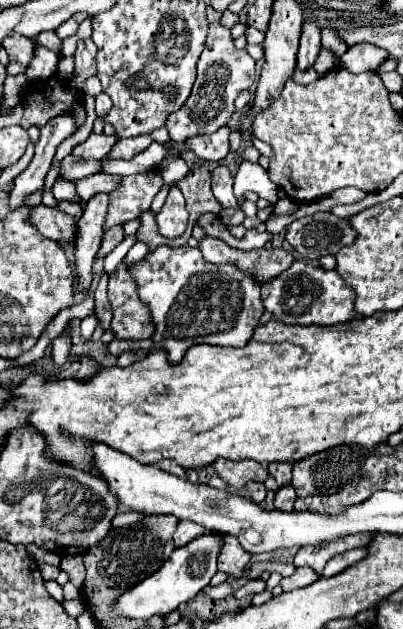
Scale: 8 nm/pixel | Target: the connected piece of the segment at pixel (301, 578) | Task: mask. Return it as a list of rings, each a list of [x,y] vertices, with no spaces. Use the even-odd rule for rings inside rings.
[[[299,567],[299,569],[295,569],[295,573],[291,577],[281,579],[281,587],[283,587],[283,591],[293,591],[293,589],[311,585],[317,579],[319,579],[319,573],[315,573],[313,569],[307,569],[307,567]]]

